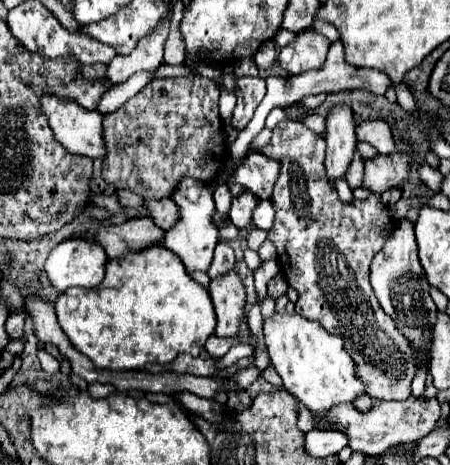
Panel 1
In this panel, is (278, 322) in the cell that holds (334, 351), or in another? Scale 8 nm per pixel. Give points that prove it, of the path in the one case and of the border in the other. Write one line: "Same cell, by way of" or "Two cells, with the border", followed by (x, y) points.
Same cell, by way of (320, 337)

